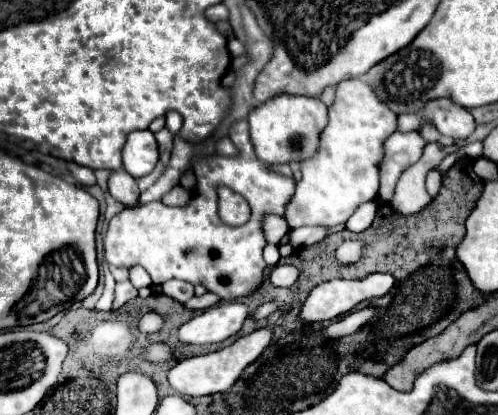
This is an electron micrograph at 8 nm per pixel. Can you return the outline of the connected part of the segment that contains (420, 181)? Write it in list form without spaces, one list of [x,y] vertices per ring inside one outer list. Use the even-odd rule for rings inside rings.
[[[430,142],[424,148],[424,156],[412,164],[404,174],[401,174],[391,200],[392,208],[402,214],[402,216],[412,216],[424,210],[430,202],[432,196],[426,190],[426,174],[440,166],[444,160],[444,146],[438,142]]]

